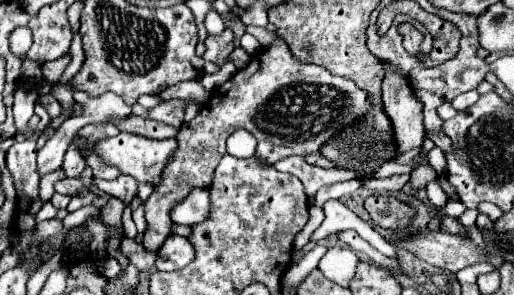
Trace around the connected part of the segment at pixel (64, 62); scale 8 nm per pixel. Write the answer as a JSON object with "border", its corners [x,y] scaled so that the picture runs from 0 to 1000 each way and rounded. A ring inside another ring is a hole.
{"border":[[[126,180],[126,193],[115,193],[111,207],[95,207],[91,220],[84,220],[84,261],[88,261],[88,275],[99,281],[99,288],[107,288],[134,214],[138,214],[138,186]]]}

